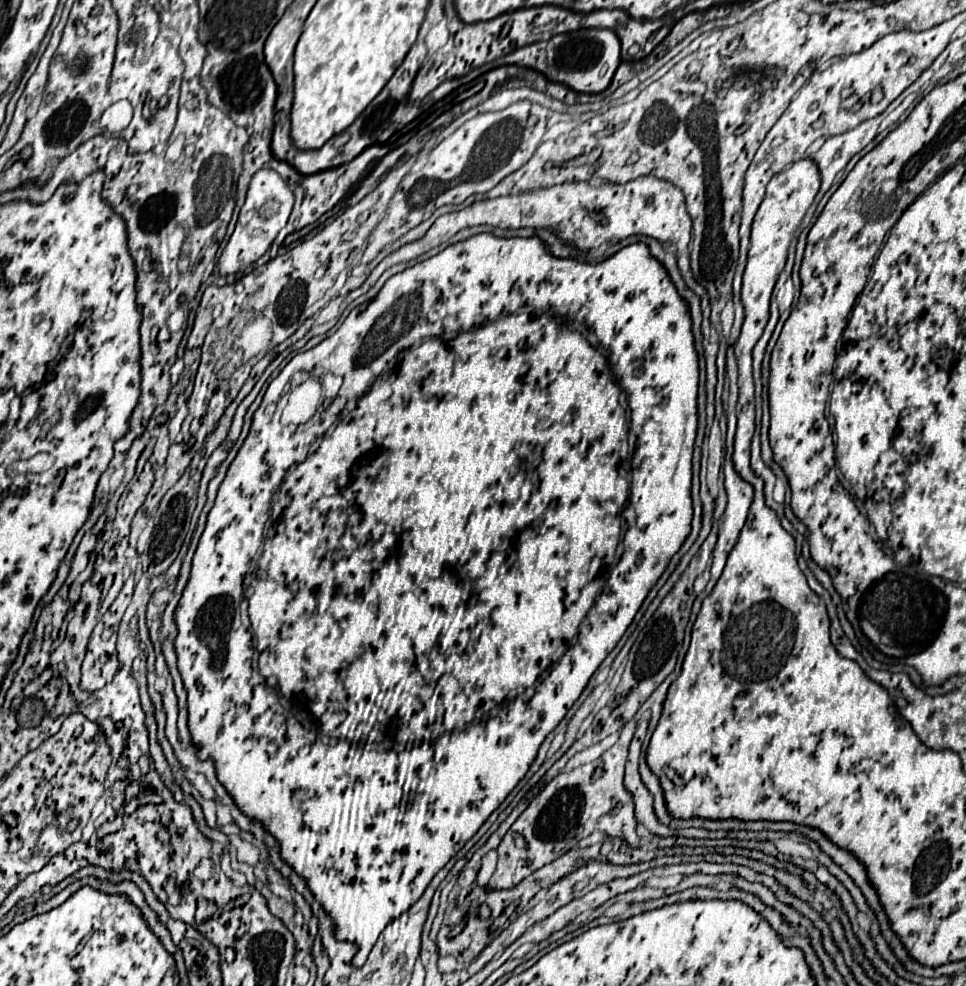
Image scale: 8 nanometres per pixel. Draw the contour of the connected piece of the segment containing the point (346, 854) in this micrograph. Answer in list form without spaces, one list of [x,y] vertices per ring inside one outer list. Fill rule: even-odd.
[[[475,234],[475,236],[471,236],[471,238],[467,238],[467,240],[461,240],[461,242],[457,242],[457,244],[451,244],[451,246],[447,246],[447,248],[445,248],[445,250],[443,250],[443,252],[439,252],[439,254],[437,254],[437,256],[431,256],[431,258],[429,258],[429,260],[423,260],[423,262],[419,262],[419,264],[415,264],[415,266],[411,266],[411,268],[407,268],[407,270],[403,270],[403,272],[399,272],[399,274],[395,274],[395,276],[391,276],[391,278],[389,278],[389,280],[387,280],[387,282],[385,282],[385,284],[383,284],[383,288],[381,288],[381,292],[379,292],[379,294],[377,294],[377,296],[375,296],[375,298],[373,298],[373,300],[371,300],[371,302],[369,302],[369,304],[367,304],[367,306],[357,306],[357,308],[353,308],[353,310],[351,310],[351,312],[349,312],[349,314],[347,314],[347,318],[345,318],[345,320],[343,320],[343,324],[341,324],[341,326],[339,326],[339,328],[337,328],[337,330],[335,330],[335,334],[331,334],[331,336],[327,336],[327,338],[325,338],[325,340],[323,340],[323,342],[319,342],[319,344],[317,344],[317,346],[313,346],[313,348],[311,348],[311,350],[307,350],[307,352],[303,352],[303,354],[297,354],[297,356],[295,356],[295,358],[291,358],[291,360],[289,360],[289,364],[287,364],[287,366],[285,366],[285,368],[283,368],[283,370],[281,370],[281,374],[279,374],[279,376],[277,376],[277,380],[285,380],[285,382],[289,382],[289,378],[291,378],[291,382],[297,382],[297,384],[299,384],[299,382],[303,382],[303,378],[307,378],[307,376],[311,376],[311,374],[319,374],[319,376],[323,376],[323,374],[327,374],[327,372],[333,372],[333,374],[341,374],[341,376],[343,376],[343,386],[341,386],[341,390],[339,390],[339,396],[337,396],[337,398],[335,398],[335,402],[333,402],[333,404],[335,404],[335,410],[337,410],[337,414],[339,414],[339,410],[341,410],[341,408],[343,408],[343,406],[345,406],[345,404],[347,404],[347,402],[349,402],[349,400],[357,400],[357,398],[359,398],[359,400],[357,400],[357,406],[355,406],[355,408],[353,408],[353,410],[351,410],[351,412],[349,412],[349,416],[347,416],[347,418],[341,418],[341,420],[339,420],[339,424],[337,424],[337,426],[335,426],[335,428],[333,428],[333,430],[329,430],[329,426],[331,426],[331,424],[333,424],[333,422],[335,422],[335,420],[337,420],[337,416],[335,416],[335,418],[327,418],[327,417],[326,417],[326,415],[325,415],[325,414],[324,414],[324,413],[323,413],[323,414],[322,414],[322,415],[324,415],[324,417],[323,417],[323,416],[322,416],[322,415],[321,415],[321,417],[320,417],[320,419],[319,419],[319,420],[318,420],[318,421],[317,421],[317,422],[315,422],[315,423],[314,423],[314,424],[313,424],[313,425],[312,425],[312,426],[311,426],[311,427],[310,427],[310,428],[308,428],[308,429],[307,429],[307,430],[305,430],[305,431],[303,431],[303,432],[298,432],[298,431],[297,431],[297,430],[299,430],[299,428],[297,428],[297,426],[293,426],[293,424],[291,424],[291,426],[283,426],[283,424],[281,424],[281,422],[279,422],[279,418],[281,418],[281,410],[275,410],[275,412],[273,412],[273,414],[271,414],[271,412],[267,412],[267,406],[265,406],[265,404],[269,404],[269,402],[275,402],[275,400],[265,400],[265,402],[263,402],[263,404],[261,404],[261,408],[259,408],[259,410],[257,410],[257,412],[255,412],[255,416],[253,416],[253,424],[251,424],[251,430],[249,430],[249,434],[247,434],[247,438],[245,438],[245,442],[243,442],[243,446],[241,446],[241,448],[239,448],[239,452],[237,452],[237,456],[235,456],[235,460],[233,460],[233,462],[231,462],[231,466],[229,466],[229,470],[227,470],[227,474],[225,474],[225,478],[223,478],[223,482],[221,482],[221,486],[219,486],[219,492],[217,492],[217,498],[215,498],[215,504],[213,504],[213,508],[211,508],[211,512],[209,512],[209,516],[207,516],[207,524],[205,524],[205,530],[203,530],[203,534],[201,534],[201,540],[199,540],[199,544],[197,544],[197,550],[195,550],[195,554],[193,554],[193,562],[191,562],[191,576],[189,576],[189,580],[187,580],[187,586],[185,586],[185,590],[183,590],[183,594],[181,594],[181,600],[179,600],[179,604],[177,604],[177,608],[175,608],[175,626],[177,626],[177,638],[175,638],[175,640],[173,640],[173,646],[175,646],[175,654],[177,654],[177,668],[179,668],[179,674],[181,674],[181,678],[183,678],[183,686],[185,686],[185,690],[187,690],[187,710],[189,710],[189,732],[191,732],[191,738],[193,738],[193,744],[195,744],[195,746],[197,746],[197,758],[201,758],[201,760],[205,760],[205,758],[213,758],[213,764],[215,764],[215,772],[217,772],[217,780],[219,780],[219,782],[221,782],[221,786],[225,786],[225,790],[227,790],[227,792],[229,792],[229,796],[231,796],[231,798],[233,798],[233,802],[237,802],[237,806],[239,806],[239,810],[245,810],[245,814],[249,814],[249,818],[257,818],[257,822],[265,822],[265,830],[267,830],[267,832],[269,832],[269,834],[271,834],[271,836],[273,836],[273,838],[275,838],[275,840],[277,840],[277,842],[279,842],[279,848],[281,848],[281,852],[279,852],[279,854],[281,854],[281,858],[285,858],[285,862],[289,862],[289,866],[293,866],[293,870],[297,870],[297,874],[301,874],[301,878],[305,878],[305,882],[307,882],[307,886],[309,886],[309,890],[311,890],[311,894],[313,894],[313,896],[315,896],[315,900],[317,900],[317,902],[319,902],[319,904],[321,904],[321,906],[323,906],[323,910],[325,910],[325,912],[327,912],[327,914],[329,914],[329,918],[331,918],[331,920],[333,920],[333,932],[335,932],[335,938],[337,938],[337,940],[345,940],[345,942],[353,942],[353,944],[357,944],[357,954],[355,954],[355,956],[353,956],[353,960],[351,960],[351,964],[353,964],[353,966],[355,966],[355,968],[361,968],[361,966],[363,966],[363,964],[365,964],[365,960],[367,960],[367,956],[369,956],[369,952],[371,952],[371,948],[373,948],[373,944],[375,944],[375,942],[377,942],[377,936],[379,936],[379,934],[381,934],[381,932],[383,932],[383,930],[385,930],[385,926],[387,926],[387,924],[389,924],[389,922],[391,922],[391,920],[395,920],[395,918],[397,918],[397,916],[401,916],[401,914],[403,914],[403,912],[405,912],[405,910],[409,910],[409,906],[413,906],[413,904],[415,904],[415,902],[417,902],[417,900],[419,900],[419,898],[421,898],[421,894],[423,894],[423,892],[425,892],[425,888],[427,888],[427,886],[429,886],[429,882],[431,882],[431,878],[433,878],[433,876],[435,876],[435,874],[437,874],[437,872],[439,872],[439,870],[441,870],[441,868],[443,868],[443,866],[445,866],[445,864],[447,864],[447,862],[449,862],[449,860],[451,860],[451,858],[453,858],[453,856],[455,856],[455,854],[457,854],[457,852],[459,852],[459,850],[461,850],[461,848],[463,848],[463,846],[465,846],[465,842],[467,842],[467,840],[469,840],[469,838],[471,838],[471,836],[473,836],[473,834],[475,834],[475,832],[477,832],[477,830],[479,830],[479,828],[481,828],[481,826],[483,826],[483,822],[485,822],[485,820],[487,820],[487,818],[489,818],[489,816],[491,816],[491,812],[493,812],[493,810],[495,810],[495,808],[497,808],[497,806],[499,806],[499,804],[501,804],[501,802],[503,802],[503,800],[505,800],[505,798],[507,798],[507,794],[509,794],[509,792],[511,792],[511,790],[513,790],[513,788],[515,788],[515,786],[517,786],[517,782],[519,782],[519,780],[521,780],[521,778],[523,778],[523,776],[525,776],[525,774],[527,774],[527,770],[529,770],[529,766],[531,766],[531,764],[533,764],[533,760],[535,760],[535,756],[537,756],[537,750],[539,750],[539,746],[541,746],[541,742],[543,742],[543,740],[545,740],[545,736],[547,736],[547,734],[549,734],[549,732],[551,732],[551,730],[553,730],[553,728],[555,728],[555,726],[557,726],[557,724],[559,724],[559,722],[561,722],[561,720],[563,720],[563,716],[565,716],[565,714],[567,714],[567,712],[569,712],[569,708],[571,708],[571,706],[573,706],[573,704],[575,704],[575,700],[577,700],[577,698],[579,698],[579,696],[581,696],[581,692],[583,692],[583,688],[585,688],[585,686],[587,686],[587,682],[589,682],[589,678],[591,678],[591,676],[593,676],[593,672],[595,672],[595,670],[597,670],[597,668],[599,668],[599,666],[601,666],[601,662],[603,662],[603,660],[605,660],[605,658],[607,658],[607,654],[609,654],[609,652],[611,652],[611,650],[613,650],[613,648],[615,648],[615,646],[617,646],[617,642],[619,642],[619,640],[621,640],[621,636],[623,636],[623,634],[625,634],[625,630],[627,630],[627,628],[629,628],[629,624],[631,624],[631,622],[633,622],[633,618],[635,618],[635,614],[637,614],[637,610],[639,610],[639,606],[641,606],[641,604],[643,604],[643,600],[645,600],[645,598],[647,598],[647,594],[649,594],[649,590],[651,590],[651,588],[653,588],[653,586],[655,586],[655,582],[657,582],[657,580],[659,580],[659,578],[661,578],[661,574],[663,574],[663,572],[665,572],[665,568],[667,568],[667,566],[669,566],[669,562],[671,562],[671,558],[673,558],[673,554],[675,554],[675,552],[677,552],[677,550],[679,550],[679,548],[681,548],[681,544],[683,544],[683,542],[685,542],[685,538],[687,538],[687,536],[689,536],[689,532],[691,532],[691,516],[693,516],[693,508],[691,508],[691,454],[693,454],[693,442],[695,442],[695,434],[697,434],[697,426],[698,426],[698,415],[697,415],[697,393],[698,393],[698,382],[699,382],[699,366],[698,366],[698,354],[697,354],[697,352],[695,352],[695,344],[693,344],[693,334],[691,334],[691,324],[693,324],[693,322],[691,322],[691,314],[689,314],[689,304],[687,304],[687,302],[685,302],[685,300],[683,300],[683,298],[681,298],[681,296],[679,296],[679,292],[677,292],[677,288],[675,288],[675,284],[673,284],[673,282],[671,282],[671,278],[669,278],[669,272],[667,272],[667,268],[665,268],[665,266],[663,266],[663,264],[661,264],[661,262],[659,262],[659,260],[657,260],[657,258],[655,258],[655,256],[653,256],[653,254],[651,254],[651,252],[649,252],[649,248],[647,248],[647,244],[641,244],[641,242],[639,242],[639,244],[629,244],[629,246],[625,246],[625,248],[621,248],[621,250],[619,250],[619,252],[615,252],[615,254],[613,254],[613,256],[609,256],[609,258],[605,258],[605,260],[603,260],[603,262],[597,262],[597,264],[589,264],[589,262],[579,262],[579,260],[575,260],[575,258],[557,258],[557,256],[553,256],[553,254],[551,254],[551,252],[549,252],[549,250],[547,250],[547,246],[545,246],[545,244],[543,244],[543,240],[541,240],[541,238],[539,238],[539,236],[529,236],[529,238],[495,238],[495,236],[493,236],[493,234]],[[533,310],[543,310],[543,314],[539,314],[539,316],[537,316],[537,314],[535,314],[535,312],[533,312]],[[575,324],[581,324],[581,326],[583,326],[583,328],[585,328],[585,330],[593,330],[593,334],[597,334],[597,338],[598,338],[598,339],[599,339],[599,343],[600,343],[600,344],[601,344],[601,345],[602,345],[602,347],[603,347],[603,348],[607,348],[607,351],[609,351],[609,358],[605,358],[605,356],[603,356],[603,354],[601,354],[601,352],[599,352],[599,350],[597,350],[597,348],[595,348],[595,346],[593,346],[593,344],[589,344],[589,340],[587,340],[587,338],[585,338],[585,336],[583,336],[583,334],[581,334],[581,332],[579,332],[579,330],[575,330],[575,328],[573,328],[573,326],[575,326]],[[449,328],[451,328],[451,332],[455,332],[455,330],[457,330],[457,336],[455,336],[455,338],[451,338],[451,340],[445,340],[445,338],[441,338],[441,336],[443,336],[443,334],[445,334],[445,332],[449,332]],[[399,352],[401,352],[401,358],[399,358],[399,362],[397,362],[397,366],[395,366],[395,368],[393,368],[393,370],[391,370],[391,372],[389,372],[389,374],[385,374],[385,376],[381,376],[381,382],[375,382],[375,378],[377,378],[377,376],[379,376],[379,374],[381,374],[381,372],[383,372],[383,370],[385,370],[385,368],[387,368],[387,366],[389,366],[389,364],[391,364],[391,362],[393,362],[393,360],[395,360],[395,358],[397,358],[397,356],[399,356]],[[621,389],[622,389],[622,391],[623,391],[623,392],[624,392],[624,393],[625,393],[625,396],[627,396],[627,398],[629,398],[629,410],[631,410],[631,415],[630,415],[630,420],[629,420],[629,422],[630,422],[630,425],[629,425],[629,424],[627,424],[627,416],[625,416],[625,410],[623,410],[623,406],[621,406],[621,404],[619,404],[619,398],[621,398]],[[629,426],[630,426],[630,430],[631,430],[631,431],[632,431],[632,432],[635,432],[635,434],[637,434],[637,440],[635,440],[635,447],[634,447],[634,448],[633,448],[633,450],[632,450],[632,455],[631,455],[631,464],[632,464],[632,478],[631,478],[631,481],[630,481],[630,484],[629,484],[629,480],[627,480],[627,478],[625,478],[625,476],[627,476],[627,472],[625,472],[625,470],[623,470],[623,462],[625,462],[625,460],[627,460],[627,456],[629,456],[629,444],[627,444],[627,436],[629,436]],[[317,438],[321,438],[321,444],[319,444],[319,448],[317,448],[317,450],[315,450],[315,452],[313,452],[313,454],[311,454],[311,456],[307,456],[307,448],[309,448],[309,446],[311,446],[311,444],[313,444],[313,442],[315,442],[315,440],[317,440]],[[283,478],[285,478],[285,486],[287,486],[287,488],[289,488],[289,492],[287,492],[287,494],[289,494],[289,504],[287,504],[287,506],[285,506],[285,508],[283,508],[283,512],[281,512],[281,518],[279,518],[279,520],[277,520],[277,532],[275,532],[275,534],[273,534],[273,536],[271,536],[271,534],[269,534],[269,532],[265,532],[265,522],[267,522],[267,518],[269,518],[269,506],[271,506],[271,498],[273,498],[273,494],[275,494],[275,492],[277,492],[277,490],[279,490],[279,486],[281,486],[281,482],[283,482]],[[621,514],[622,514],[622,515],[624,515],[624,517],[625,517],[625,519],[626,519],[626,524],[627,524],[627,530],[625,530],[625,532],[624,532],[624,536],[623,536],[623,539],[622,539],[622,540],[623,540],[623,543],[624,543],[624,553],[623,553],[623,554],[622,554],[622,556],[621,556],[621,564],[619,564],[619,562],[615,562],[615,550],[617,550],[617,544],[619,544],[619,540],[621,540]],[[263,532],[265,532],[265,546],[263,546],[263,552],[261,552],[261,556],[259,556],[259,560],[257,560],[257,572],[255,572],[255,574],[253,574],[253,578],[251,578],[251,582],[249,582],[249,588],[247,588],[247,592],[249,592],[249,594],[247,594],[247,596],[249,596],[249,598],[247,598],[247,600],[249,600],[249,610],[247,610],[247,612],[249,612],[249,622],[253,622],[253,642],[257,642],[257,650],[261,650],[261,654],[259,654],[259,660],[257,660],[257,662],[259,662],[259,674],[261,674],[261,676],[263,676],[263,678],[265,678],[265,682],[269,682],[269,686],[277,686],[277,690],[275,690],[275,688],[267,688],[267,686],[251,686],[251,684],[249,684],[249,678],[251,678],[251,660],[253,660],[253,646],[251,646],[251,632],[249,632],[249,630],[245,630],[245,628],[243,628],[243,624],[241,624],[241,612],[239,612],[239,600],[241,600],[241,596],[243,596],[243,578],[245,578],[245,574],[247,574],[247,570],[249,570],[249,568],[251,568],[251,558],[253,558],[253,556],[255,556],[255,554],[257,554],[257,550],[259,550],[259,546],[261,546],[261,542],[263,542]],[[219,630],[223,630],[223,646],[219,646]],[[539,678],[541,678],[541,682],[539,682],[539,684],[537,684],[537,692],[535,692],[535,696],[533,696],[533,698],[531,698],[531,700],[529,700],[529,702],[523,702],[523,700],[521,700],[521,694],[523,694],[523,692],[525,692],[525,690],[527,690],[527,688],[529,688],[529,686],[533,686],[533,684],[535,684],[535,682],[537,682],[537,680],[539,680]],[[279,694],[281,694],[281,696],[283,696],[283,698],[285,698],[285,700],[287,700],[287,702],[289,702],[289,704],[291,704],[291,706],[293,706],[293,710],[303,710],[303,712],[305,712],[305,714],[307,714],[307,718],[309,718],[309,720],[307,720],[307,724],[309,724],[309,726],[307,726],[307,730],[305,730],[305,728],[304,728],[304,727],[303,727],[303,725],[302,725],[302,724],[301,724],[301,723],[300,723],[300,722],[299,722],[299,721],[298,721],[298,720],[297,720],[297,719],[296,719],[296,718],[295,718],[295,717],[294,717],[294,716],[291,716],[291,715],[289,715],[289,714],[279,714],[279,712],[281,712],[281,702],[279,702]],[[377,696],[381,696],[381,700],[383,700],[383,702],[381,702],[381,708],[379,708],[379,710],[377,710],[377,712],[379,712],[379,716],[377,716],[377,724],[375,724],[375,728],[373,728],[373,730],[375,730],[375,732],[373,732],[373,734],[371,734],[371,732],[365,732],[365,734],[349,734],[349,728],[351,728],[351,724],[353,724],[353,722],[355,722],[355,719],[356,719],[356,721],[357,721],[357,719],[359,719],[359,718],[362,718],[362,720],[363,720],[363,719],[364,719],[364,718],[363,718],[363,716],[365,716],[365,721],[366,721],[366,720],[367,720],[367,719],[366,719],[366,718],[368,718],[368,709],[367,709],[367,707],[368,707],[368,705],[375,705],[375,702],[376,702],[376,699],[377,699]]]

